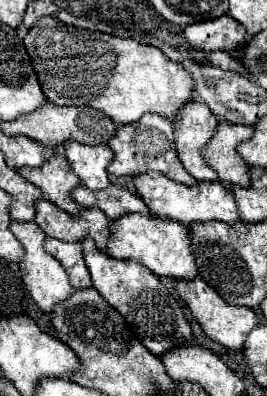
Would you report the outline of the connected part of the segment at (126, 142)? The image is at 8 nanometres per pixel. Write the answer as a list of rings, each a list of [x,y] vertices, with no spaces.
[[[143,115],[139,123],[123,125],[117,129],[115,137],[111,139],[111,151],[115,153],[115,161],[111,161],[109,173],[115,177],[133,177],[139,173],[147,171],[159,171],[165,177],[183,183],[183,185],[197,185],[197,181],[183,169],[179,157],[177,157],[177,147],[175,147],[175,129],[173,123],[167,117],[159,115]]]

